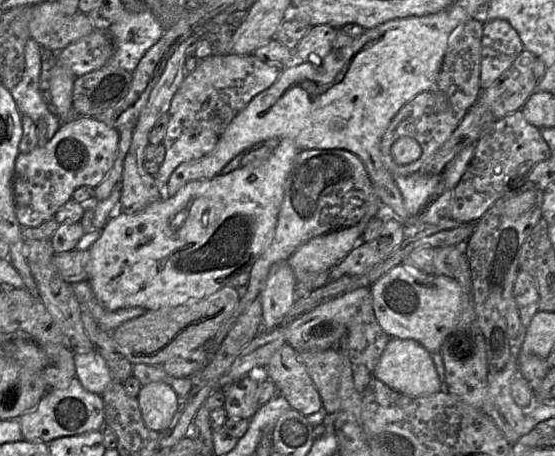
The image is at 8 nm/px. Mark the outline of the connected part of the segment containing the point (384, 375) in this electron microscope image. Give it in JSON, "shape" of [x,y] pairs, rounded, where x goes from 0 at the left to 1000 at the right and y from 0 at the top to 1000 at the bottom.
{"shape":[[[703,741],[674,825],[708,855],[739,868],[768,868],[798,857],[795,836],[780,794],[778,776],[755,750],[742,743]]]}

